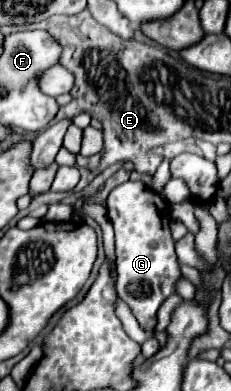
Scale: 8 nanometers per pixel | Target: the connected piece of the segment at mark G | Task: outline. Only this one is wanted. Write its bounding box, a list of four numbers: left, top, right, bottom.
[106,180,180,332]

